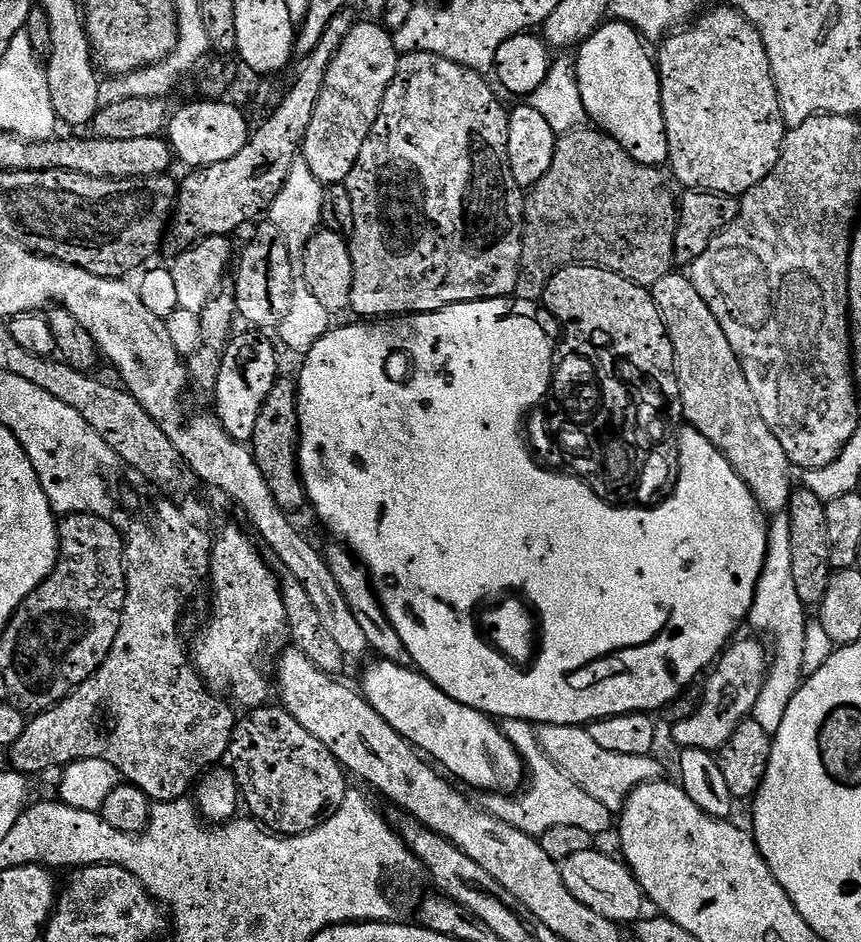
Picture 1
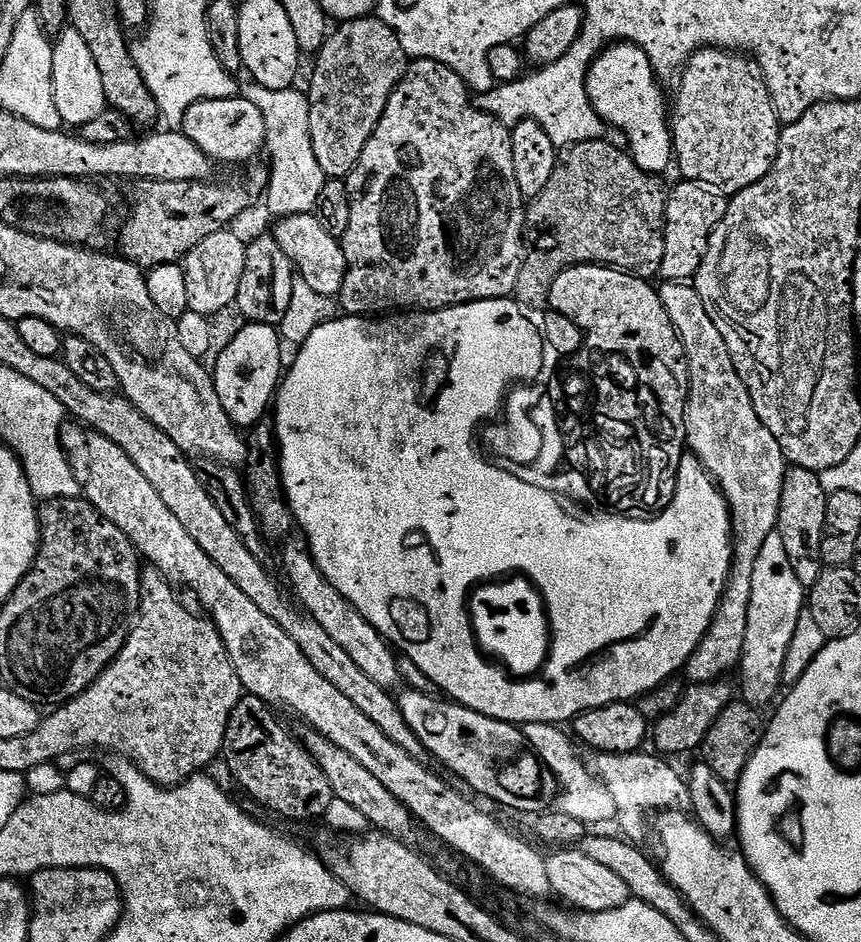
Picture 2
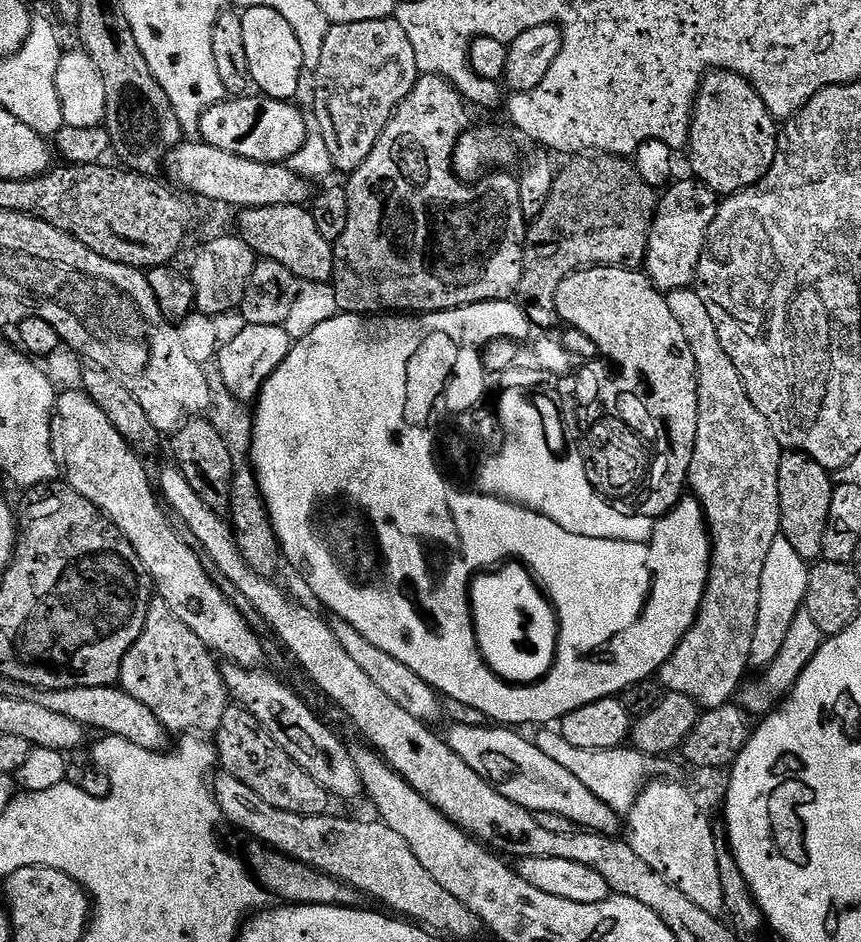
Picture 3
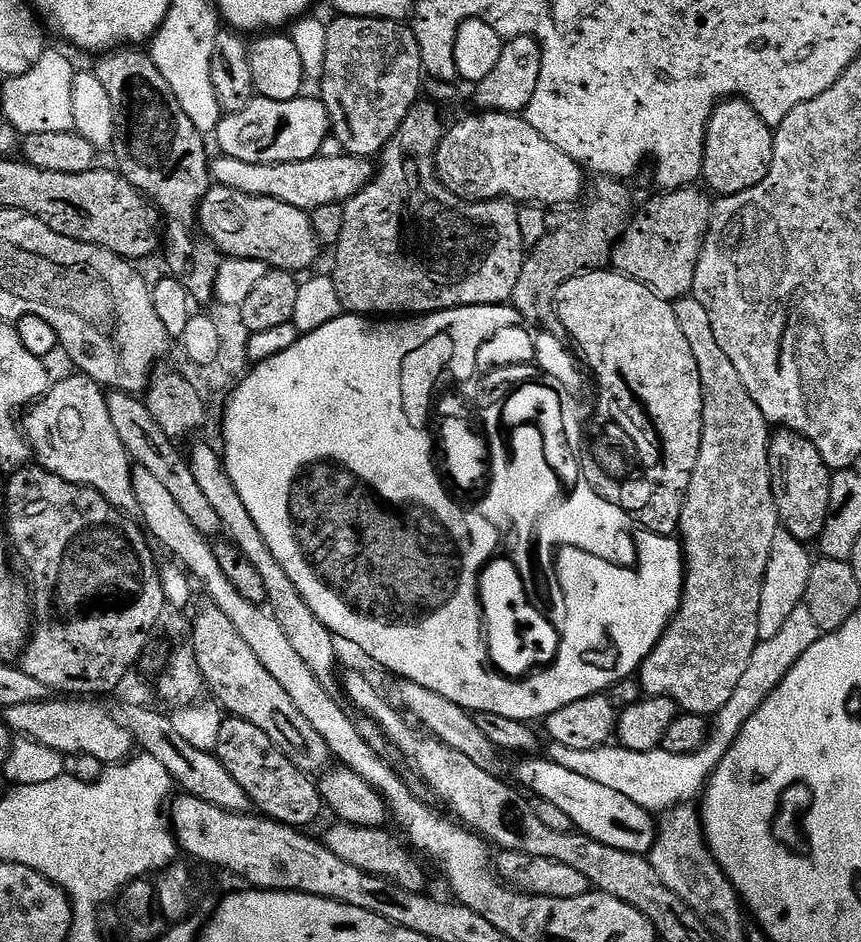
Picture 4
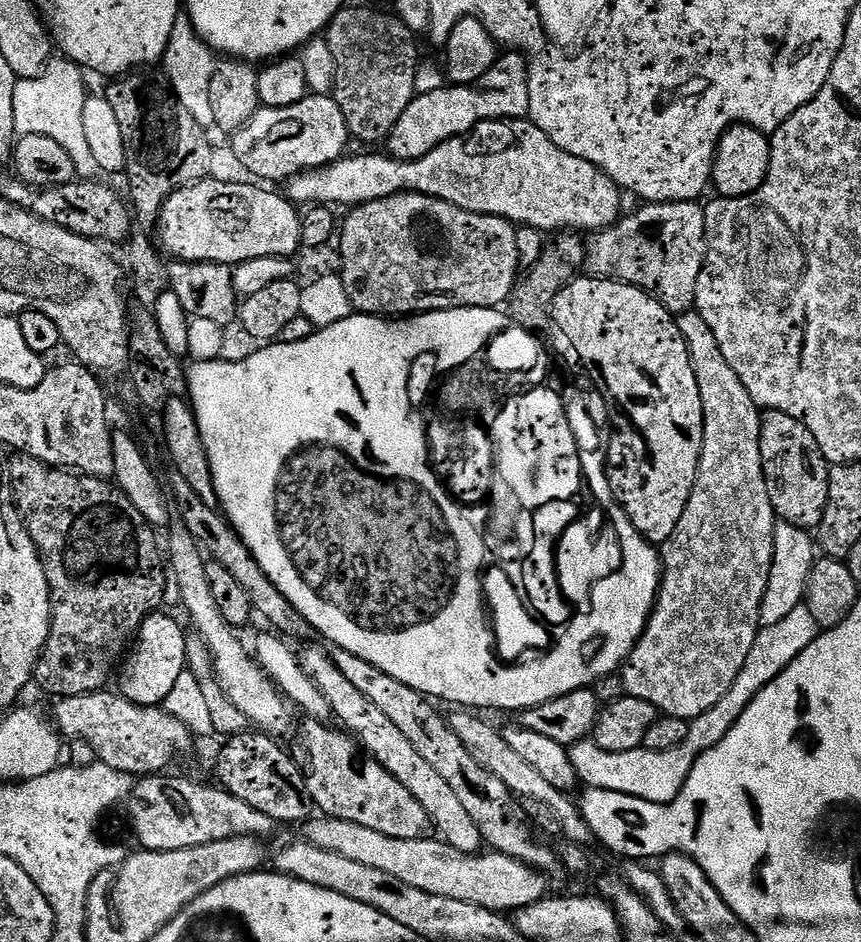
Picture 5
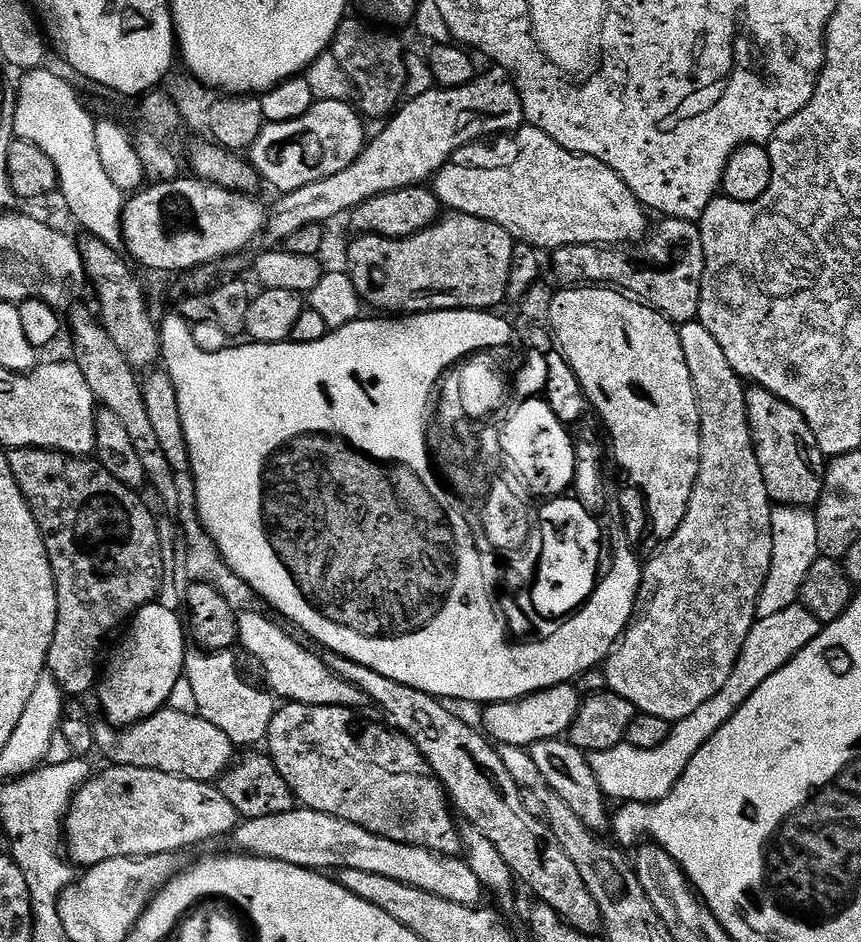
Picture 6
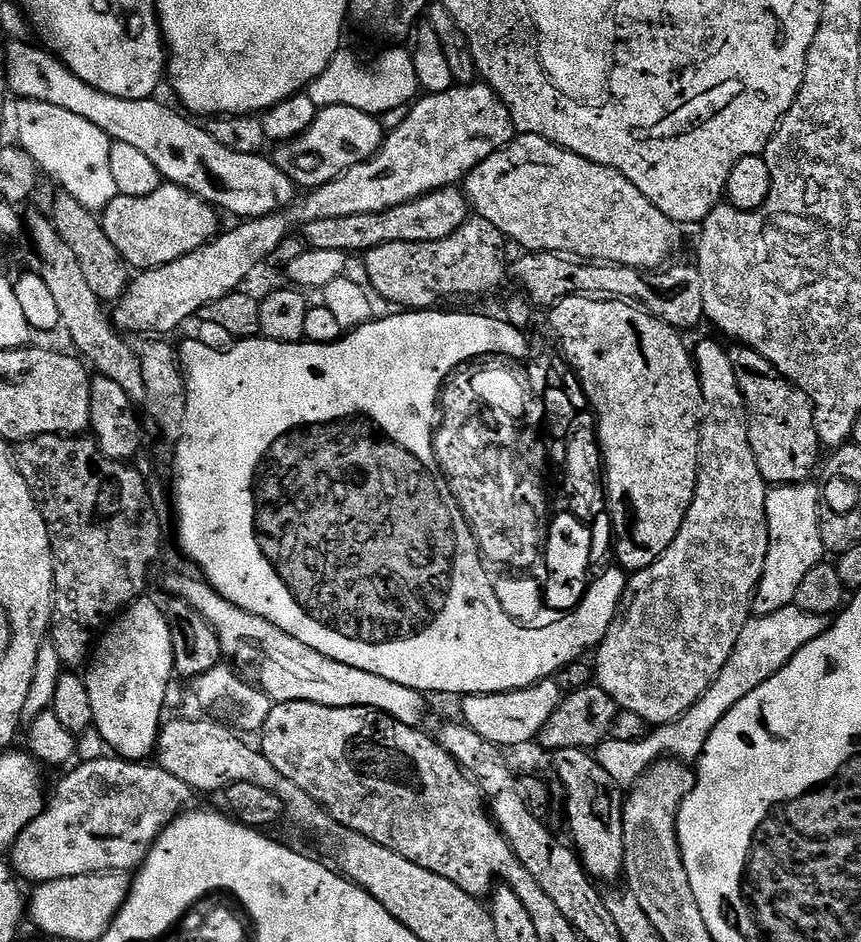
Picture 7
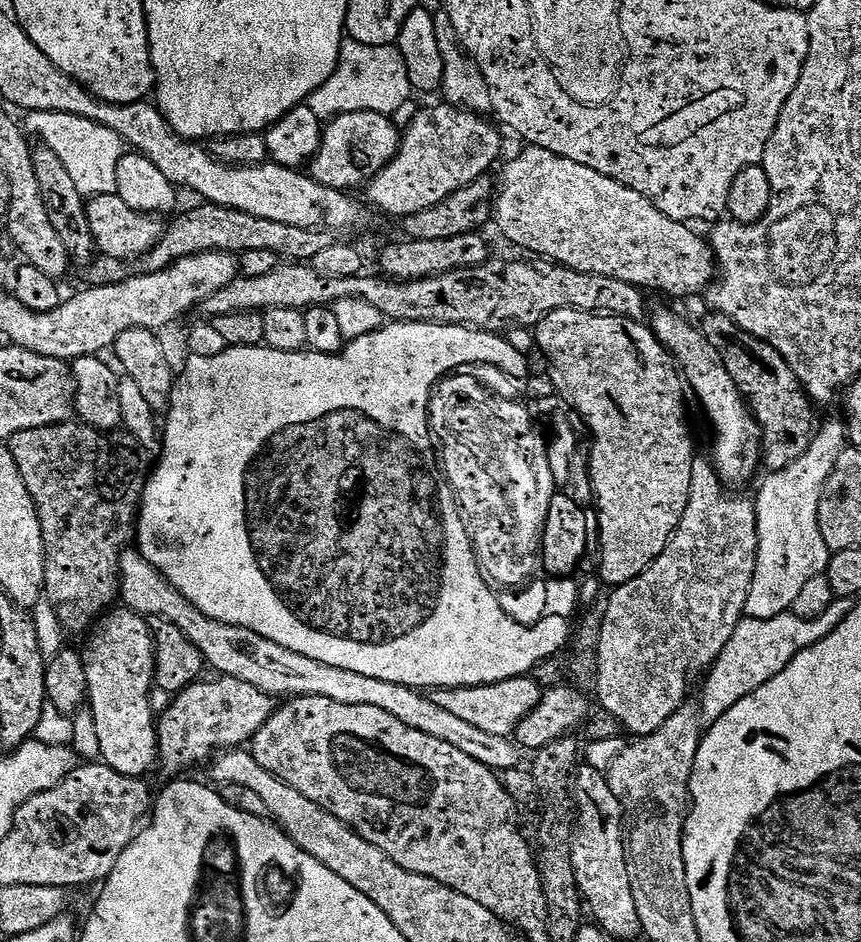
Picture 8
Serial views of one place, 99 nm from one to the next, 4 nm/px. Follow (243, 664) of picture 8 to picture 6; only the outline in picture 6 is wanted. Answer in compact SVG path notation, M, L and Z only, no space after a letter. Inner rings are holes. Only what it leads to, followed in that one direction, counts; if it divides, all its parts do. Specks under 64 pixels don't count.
M244 610L239 613L238 644L260 663L260 668L268 679L267 687L281 701L293 704L333 704L353 710L359 709L360 703L365 703L366 697L360 689L332 673L319 655L315 656L303 648L294 637L287 636L274 621L267 620L264 615L263 611Z

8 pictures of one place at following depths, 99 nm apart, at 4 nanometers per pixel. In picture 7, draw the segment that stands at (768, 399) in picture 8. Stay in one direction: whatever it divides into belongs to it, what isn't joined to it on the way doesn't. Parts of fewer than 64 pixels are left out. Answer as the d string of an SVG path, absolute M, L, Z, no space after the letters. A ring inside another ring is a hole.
M747 346L728 348L728 357L734 366L734 374L738 378L738 386L744 395L744 405L748 407L748 433L750 434L750 450L754 450L754 462L758 462L758 470L764 483L769 486L781 484L806 484L813 479L812 471L821 463L822 445L816 429L816 415L812 409L810 398L800 388L795 388L762 354Z

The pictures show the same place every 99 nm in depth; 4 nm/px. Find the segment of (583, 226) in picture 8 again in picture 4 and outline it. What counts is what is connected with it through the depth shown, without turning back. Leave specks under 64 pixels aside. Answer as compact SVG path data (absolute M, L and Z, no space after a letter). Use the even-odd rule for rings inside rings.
M481 111L480 116L468 116L465 120L460 120L456 125L449 127L445 131L444 136L440 139L440 144L436 148L436 177L440 179L446 186L446 190L450 190L458 198L463 200L510 200L517 205L541 205L560 204L556 206L568 206L573 202L581 199L580 191L584 188L584 176L586 172L576 161L571 160L566 154L562 154L562 150L558 150L558 146L554 146L550 142L546 142L546 138L542 138L542 134L538 134L538 130L534 130L534 126L530 126L530 122L523 115L513 114L511 112L490 112ZM223 154L217 157L217 160L215 157L211 161L210 171L219 187L238 190L247 196L274 198L278 202L286 202L286 206L298 206L305 210L327 204L344 204L364 189L374 175L371 159L347 154L332 157L319 155L313 160L285 164L251 164Z

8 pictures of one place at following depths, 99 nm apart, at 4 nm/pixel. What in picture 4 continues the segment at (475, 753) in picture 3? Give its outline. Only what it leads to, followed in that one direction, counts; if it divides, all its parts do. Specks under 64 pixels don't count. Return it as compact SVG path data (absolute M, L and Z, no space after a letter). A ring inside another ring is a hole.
M534 758L521 759L524 761L516 768L516 776L521 784L519 787L533 788L539 799L554 802L558 810L563 810L570 817L575 831L594 838L594 842L602 842L602 846L614 846L614 850L626 850L637 854L651 853L658 831L653 813L630 802L626 794L618 794L618 790L609 790L598 782L590 782L590 778L574 774L574 770L566 770L566 766L558 766L547 758L530 759Z

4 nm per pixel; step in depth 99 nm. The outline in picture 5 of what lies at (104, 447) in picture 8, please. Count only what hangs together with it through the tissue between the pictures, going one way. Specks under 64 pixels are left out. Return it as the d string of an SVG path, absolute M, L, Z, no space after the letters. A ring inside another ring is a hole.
M12 454L12 457L8 460L8 465L6 465L6 471L8 473L8 484L12 487L12 498L16 502L16 508L20 512L21 516L24 518L24 525L26 526L26 530L30 534L30 538L34 542L34 546L40 552L40 561L42 562L42 566L46 570L46 582L50 586L50 602L52 603L52 629L50 630L50 638L46 642L46 646L44 647L44 653L40 656L40 661L36 664L36 675L34 677L35 687L40 687L42 691L49 692L52 695L52 698L63 698L65 696L85 696L86 694L90 694L91 692L99 692L101 689L105 687L104 684L108 679L113 676L117 671L118 665L121 663L122 657L125 655L126 649L124 647L131 645L133 643L134 637L139 633L140 626L145 620L145 618L151 615L153 612L157 611L162 605L163 602L163 588L166 586L166 564L162 559L162 548L156 545L156 536L154 533L153 525L148 524L146 522L146 518L142 518L142 514L138 514L138 510L134 510L134 505L130 503L130 498L126 498L126 494L122 494L122 490L117 488L115 483L109 482L108 480L100 480L97 476L85 476L79 472L73 472L71 470L65 470L63 468L51 468L49 464L43 464L38 458L34 458L33 456L25 456L23 454Z

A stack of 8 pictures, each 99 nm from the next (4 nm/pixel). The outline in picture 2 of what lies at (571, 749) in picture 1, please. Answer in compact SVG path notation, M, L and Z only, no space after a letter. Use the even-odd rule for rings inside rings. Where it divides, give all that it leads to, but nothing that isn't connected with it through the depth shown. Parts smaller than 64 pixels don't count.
M648 750L628 752L625 756L597 752L591 757L593 760L590 760L592 775L599 778L606 786L606 790L610 790L610 794L614 797L615 823L620 824L621 830L619 831L623 839L629 842L640 842L640 839L647 834L648 808L680 809L686 812L692 807L687 779L683 775L680 777L668 765L671 763L667 759L649 752Z

